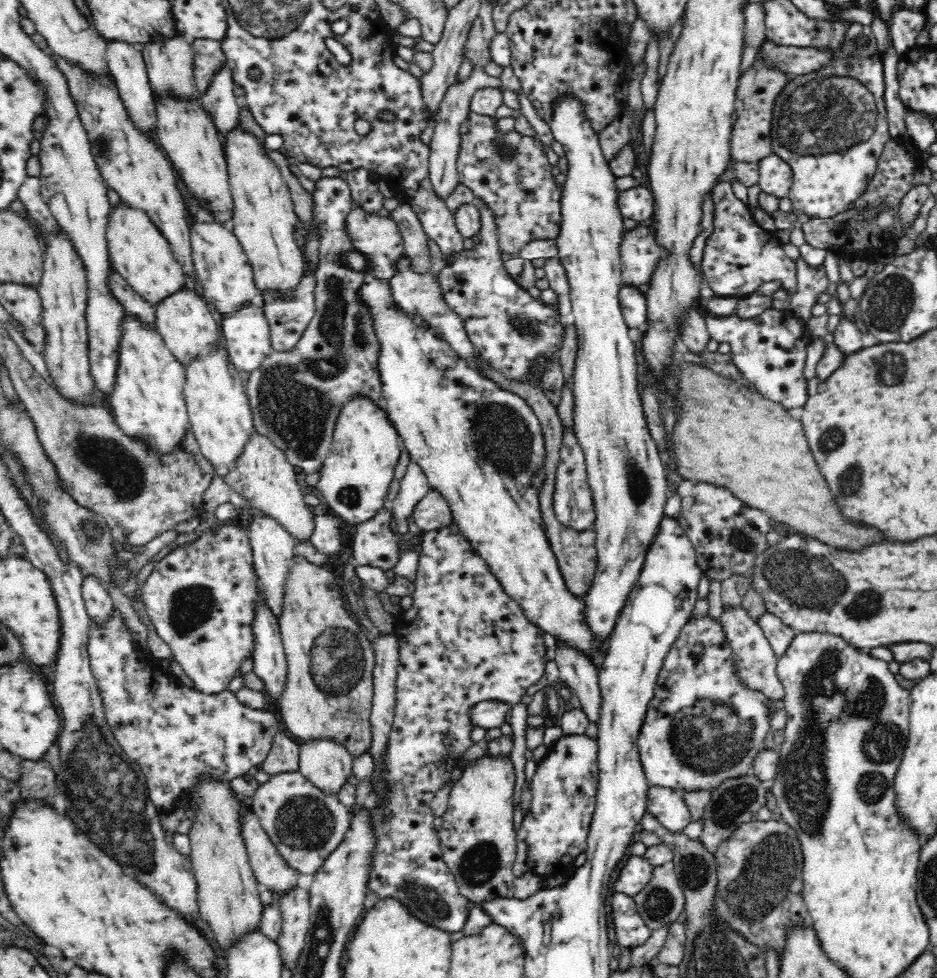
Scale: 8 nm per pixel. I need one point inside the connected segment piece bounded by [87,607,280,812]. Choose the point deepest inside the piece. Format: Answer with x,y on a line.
181,738

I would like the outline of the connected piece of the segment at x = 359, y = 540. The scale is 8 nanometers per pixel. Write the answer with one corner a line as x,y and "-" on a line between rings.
387,508
368,522
358,525
352,540
352,563
379,567
384,572
399,562
398,535
389,527
391,513

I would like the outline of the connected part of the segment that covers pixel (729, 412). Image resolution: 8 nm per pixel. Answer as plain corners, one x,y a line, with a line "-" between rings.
683,365
677,402
682,406
682,418
674,432
676,438
677,471
684,478
725,486
749,507
768,513
774,520
788,524
802,536
819,540
825,545
845,552
860,552
888,538
876,526
852,522
842,514
838,500
832,496
826,478
822,476
813,455
803,422
792,418
788,407
764,398
760,391
750,391
745,384
724,378
698,365

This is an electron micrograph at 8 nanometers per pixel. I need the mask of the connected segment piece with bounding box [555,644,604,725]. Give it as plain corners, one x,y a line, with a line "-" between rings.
560,644
556,647
555,662
559,667
559,677
578,698
580,708
588,717
588,721
597,725
604,702
600,689
599,669
581,652

